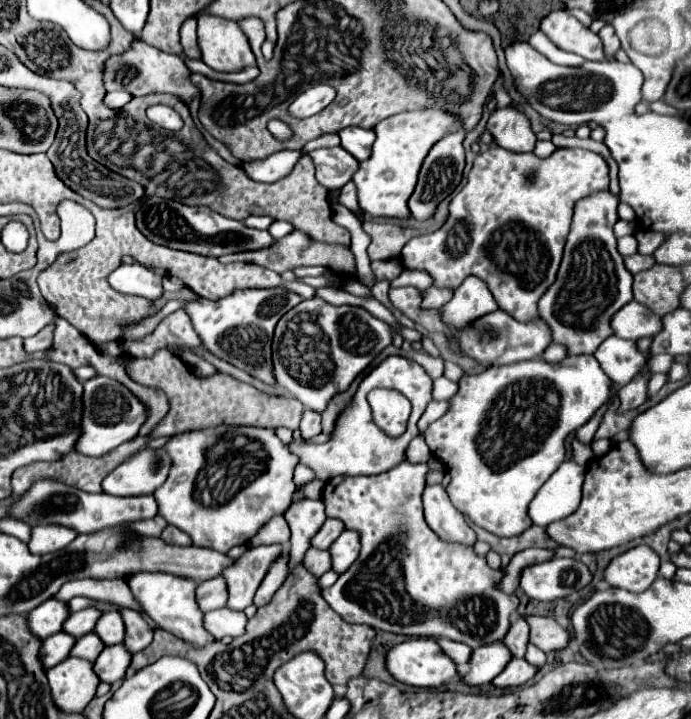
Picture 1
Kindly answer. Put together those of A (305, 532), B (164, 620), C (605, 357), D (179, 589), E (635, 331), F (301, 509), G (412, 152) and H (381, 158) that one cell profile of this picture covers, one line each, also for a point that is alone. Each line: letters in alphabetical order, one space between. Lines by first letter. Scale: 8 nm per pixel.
A F
B D
C
E
G H

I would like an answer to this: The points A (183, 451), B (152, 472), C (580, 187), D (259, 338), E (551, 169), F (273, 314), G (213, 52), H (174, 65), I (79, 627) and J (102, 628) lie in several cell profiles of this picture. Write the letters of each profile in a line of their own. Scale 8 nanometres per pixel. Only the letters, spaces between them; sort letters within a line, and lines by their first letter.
A
B
C E
D F
G
H
I
J

